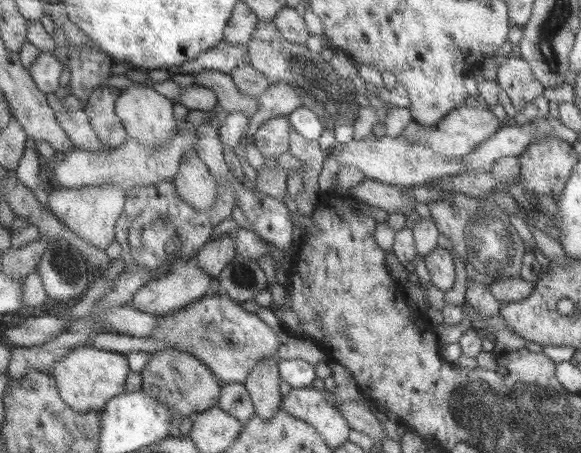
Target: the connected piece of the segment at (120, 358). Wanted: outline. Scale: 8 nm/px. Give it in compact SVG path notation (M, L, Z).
M82 343L74 347L50 373L58 382L59 393L66 405L80 413L98 411L107 407L108 401L126 392L126 377L131 372L126 355L110 350L95 349Z

